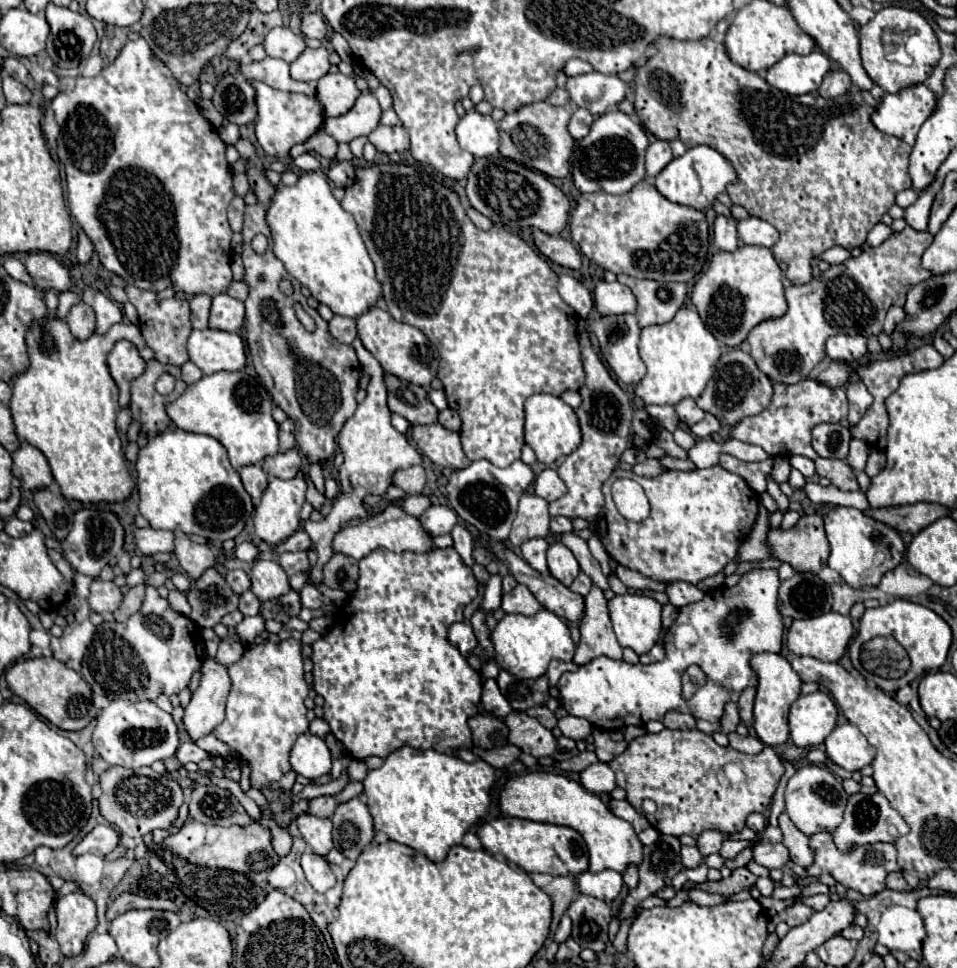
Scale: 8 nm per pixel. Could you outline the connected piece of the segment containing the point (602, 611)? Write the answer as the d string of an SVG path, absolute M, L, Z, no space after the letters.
M594 585L586 595L586 611L580 621L580 643L574 653L574 663L584 665L594 657L606 655L610 659L622 659L622 647L616 641L608 615L608 599L602 589Z

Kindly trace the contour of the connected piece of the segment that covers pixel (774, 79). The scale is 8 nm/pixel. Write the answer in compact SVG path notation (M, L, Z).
M822 51L808 55L788 53L766 71L766 83L792 95L816 93L828 71L830 59Z

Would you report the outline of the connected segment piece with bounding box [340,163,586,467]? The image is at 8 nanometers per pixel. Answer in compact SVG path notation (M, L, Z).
M366 163L356 167L356 179L350 187L346 187L346 195L340 201L342 207L354 215L358 223L358 231L366 243L366 249L370 253L370 259L376 265L376 277L382 285L384 299L388 303L388 311L396 321L408 323L412 327L418 327L440 351L440 369L438 369L438 379L444 385L444 393L448 397L450 409L454 409L460 419L460 439L462 439L462 449L470 461L476 459L488 459L490 463L498 467L508 467L516 459L520 459L520 451L524 447L524 401L534 395L534 393L552 393L552 395L562 395L568 389L580 389L586 381L586 373L582 367L582 355L580 355L580 343L578 343L578 317L568 307L562 297L558 295L558 275L552 271L548 261L532 249L520 235L514 235L506 231L504 227L492 227L488 231L478 229L464 215L464 225L456 223L456 215L452 215L453 203L460 203L460 197L444 187L442 183L434 181L430 175L420 173L418 169L412 169L410 165L398 165L398 163Z

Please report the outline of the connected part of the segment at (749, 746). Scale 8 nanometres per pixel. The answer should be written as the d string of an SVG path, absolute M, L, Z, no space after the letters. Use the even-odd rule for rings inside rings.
M728 733L728 739L730 739L730 745L738 751L744 751L744 753L760 753L764 749L764 743L758 739L758 737L742 737L738 733Z

